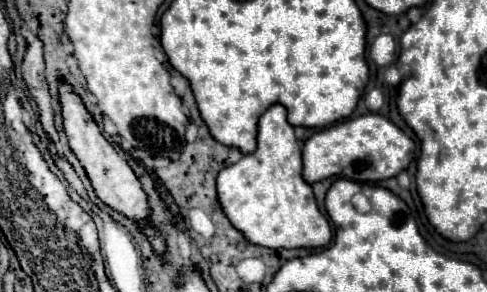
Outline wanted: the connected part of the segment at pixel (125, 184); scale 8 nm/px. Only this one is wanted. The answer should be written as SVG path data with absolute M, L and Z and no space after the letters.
M61 82L59 84L59 102L61 102L61 114L63 114L63 130L67 134L67 142L69 142L69 148L73 150L73 154L79 158L79 162L83 164L97 196L107 204L111 206L113 210L117 210L119 214L125 214L127 218L133 218L137 220L145 234L149 236L153 248L157 254L163 254L165 252L165 240L163 236L151 228L147 224L147 216L149 216L149 206L147 206L147 196L137 180L137 176L133 174L133 170L129 168L129 164L115 152L113 144L103 136L101 128L95 124L93 116L87 112L83 100L73 92L73 86L67 84L67 82Z

